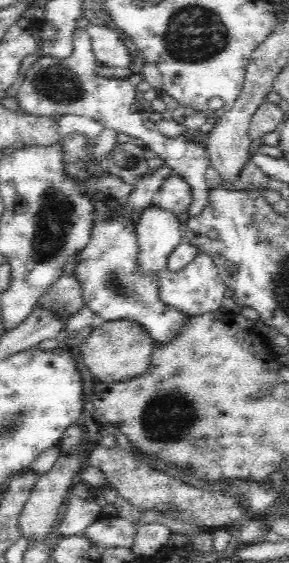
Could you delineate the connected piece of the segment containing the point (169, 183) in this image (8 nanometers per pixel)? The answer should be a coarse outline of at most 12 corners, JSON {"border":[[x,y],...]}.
{"border":[[165,178],[153,205],[179,214],[189,209],[191,190]]}

